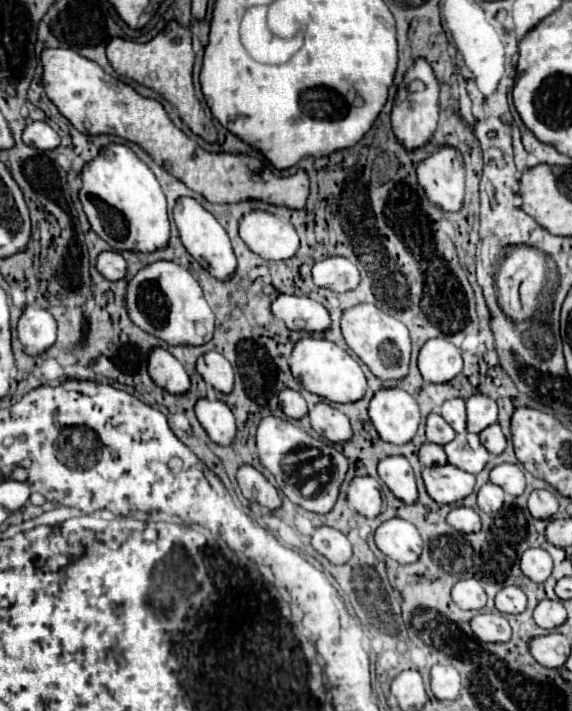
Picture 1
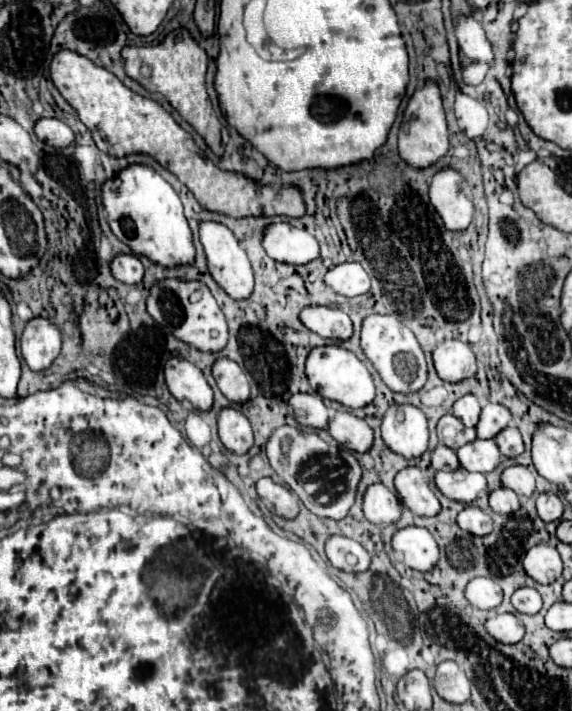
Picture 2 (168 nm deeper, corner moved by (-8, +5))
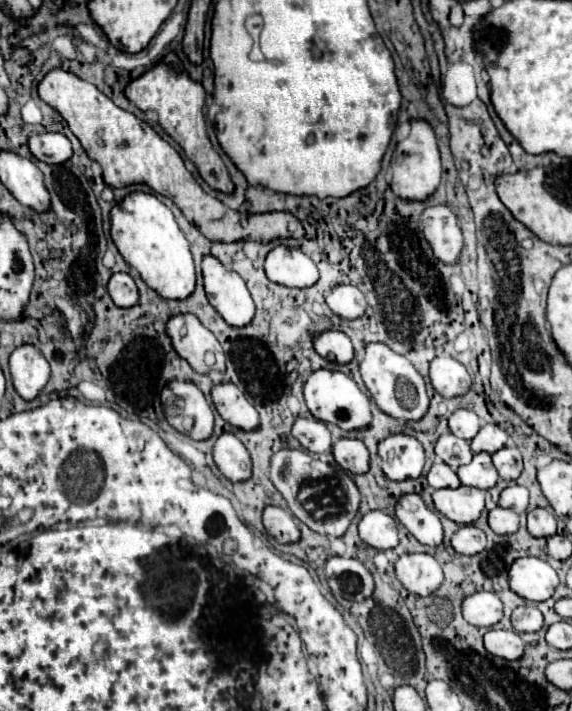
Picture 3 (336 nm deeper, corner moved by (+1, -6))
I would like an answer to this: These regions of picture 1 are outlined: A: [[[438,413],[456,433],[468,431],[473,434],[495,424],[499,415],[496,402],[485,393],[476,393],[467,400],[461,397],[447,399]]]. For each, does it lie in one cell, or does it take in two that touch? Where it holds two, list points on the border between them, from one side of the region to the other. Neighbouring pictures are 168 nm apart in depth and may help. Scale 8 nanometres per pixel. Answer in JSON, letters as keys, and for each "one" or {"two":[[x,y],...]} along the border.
{"A":{"two":[[465,400],[466,415],[467,430]]}}

